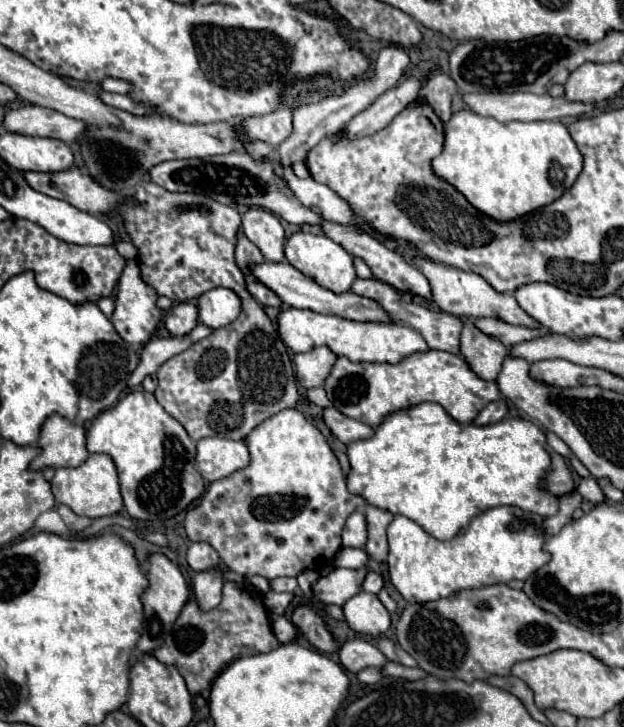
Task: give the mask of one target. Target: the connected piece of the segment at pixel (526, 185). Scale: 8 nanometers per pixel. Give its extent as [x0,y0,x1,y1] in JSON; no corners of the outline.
[431,109,583,223]

